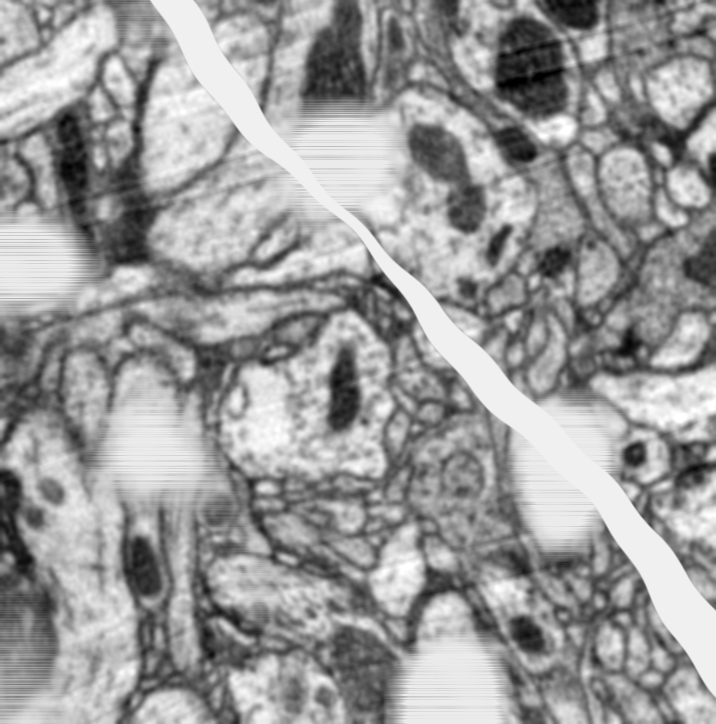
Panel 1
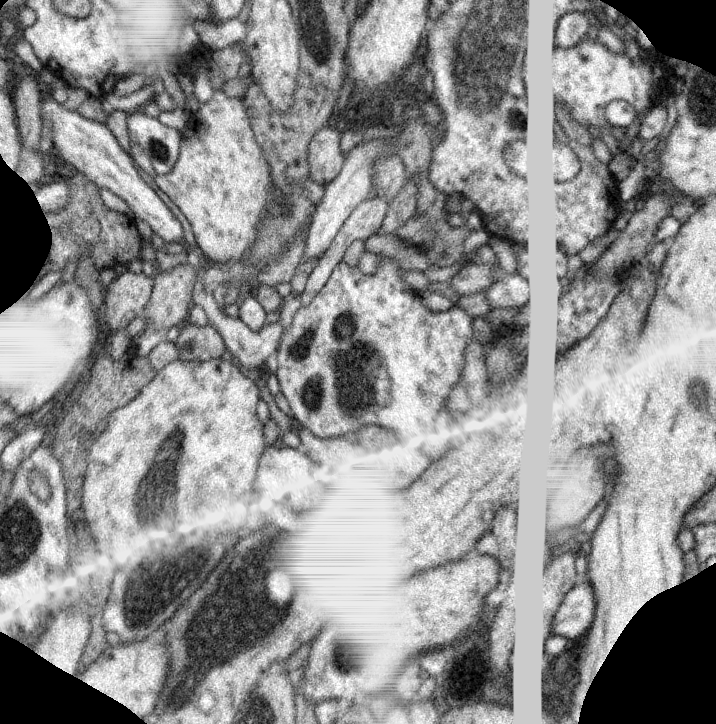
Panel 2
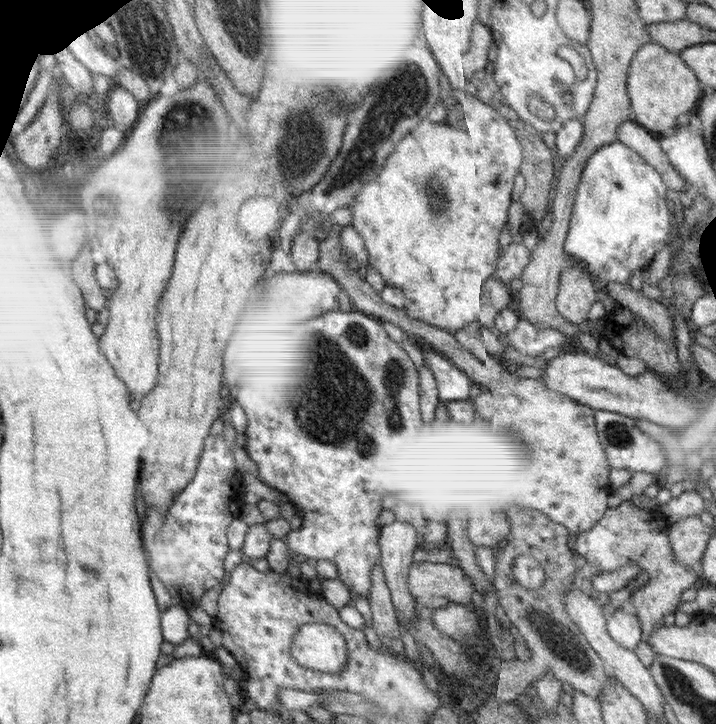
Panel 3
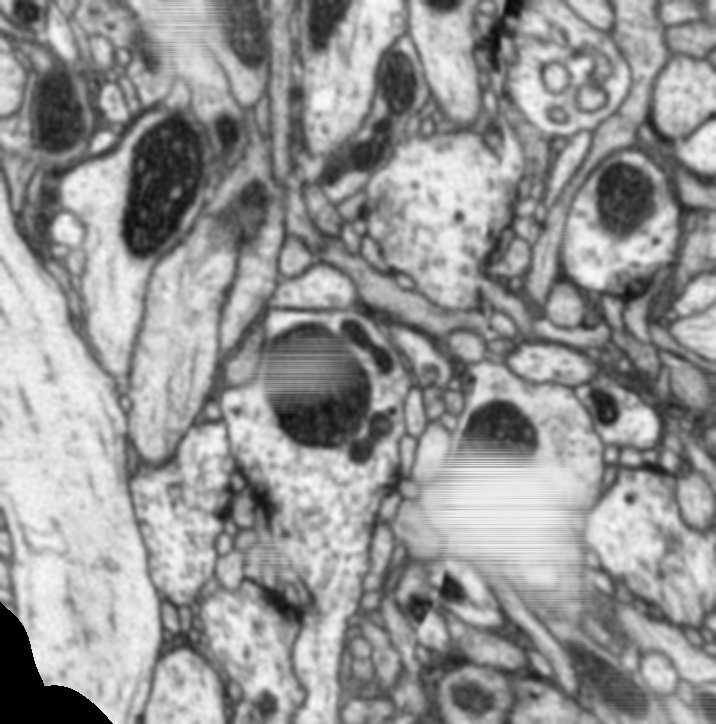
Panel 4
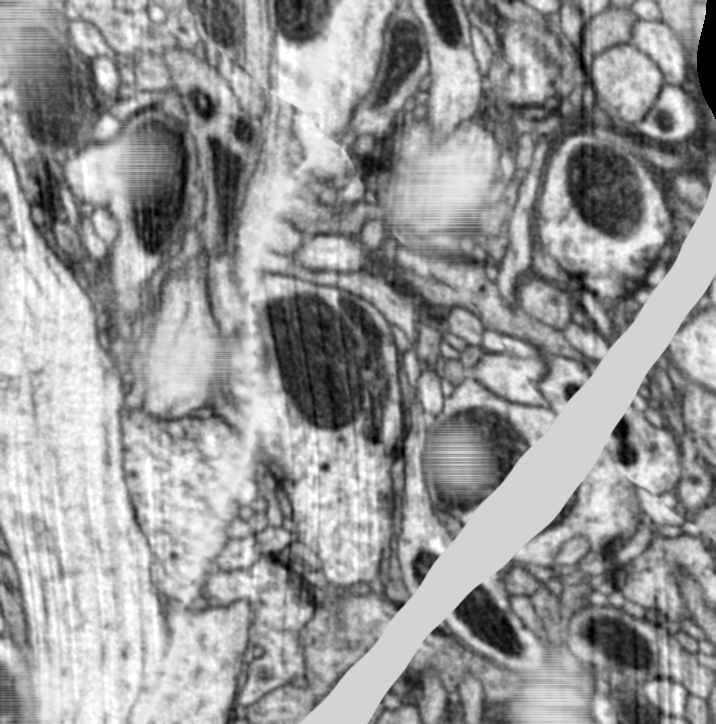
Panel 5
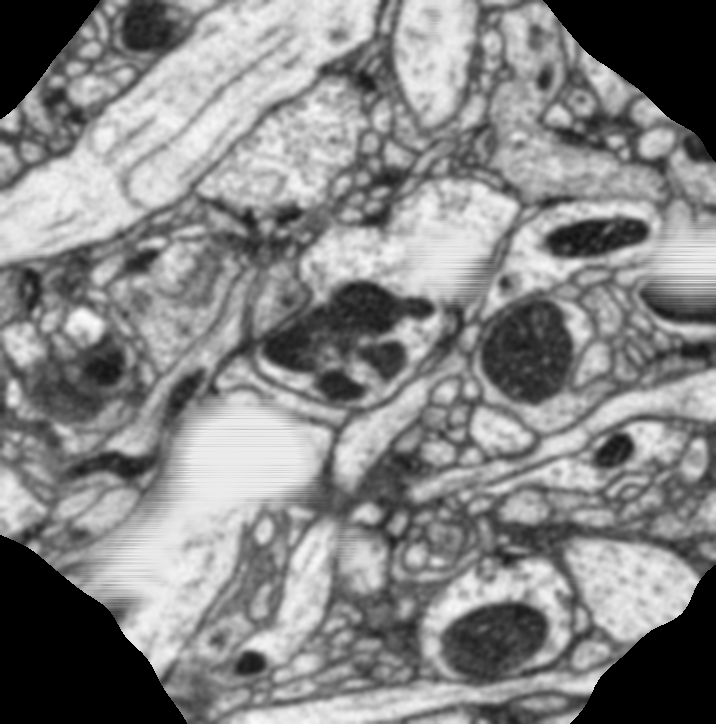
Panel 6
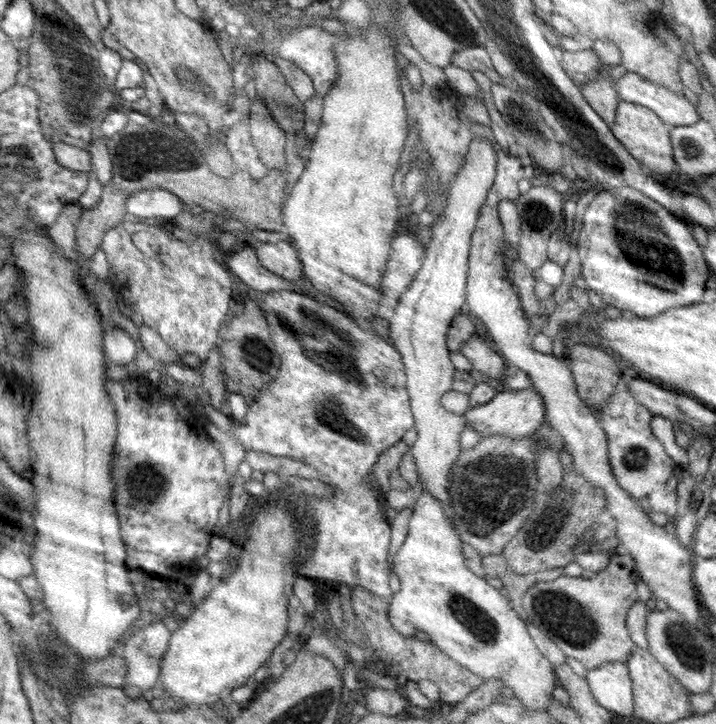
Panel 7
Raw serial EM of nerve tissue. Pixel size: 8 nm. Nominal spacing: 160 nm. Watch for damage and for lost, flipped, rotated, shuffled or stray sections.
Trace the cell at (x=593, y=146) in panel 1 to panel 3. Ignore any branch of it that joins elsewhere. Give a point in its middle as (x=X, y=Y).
(x=642, y=141)

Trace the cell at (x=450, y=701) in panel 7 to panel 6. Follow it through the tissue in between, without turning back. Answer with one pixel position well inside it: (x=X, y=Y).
(x=539, y=163)

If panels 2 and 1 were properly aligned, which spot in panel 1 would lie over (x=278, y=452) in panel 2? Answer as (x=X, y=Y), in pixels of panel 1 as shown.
(x=360, y=266)

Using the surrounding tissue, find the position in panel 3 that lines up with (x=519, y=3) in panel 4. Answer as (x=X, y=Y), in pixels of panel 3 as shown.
(x=511, y=10)

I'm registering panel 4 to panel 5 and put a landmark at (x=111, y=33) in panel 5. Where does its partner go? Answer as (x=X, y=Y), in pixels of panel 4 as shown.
(x=122, y=52)

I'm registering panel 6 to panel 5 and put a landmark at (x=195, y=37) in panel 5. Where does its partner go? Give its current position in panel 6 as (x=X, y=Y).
(x=27, y=523)

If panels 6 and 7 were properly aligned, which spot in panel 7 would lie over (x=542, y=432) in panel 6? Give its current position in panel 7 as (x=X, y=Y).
(x=562, y=428)

